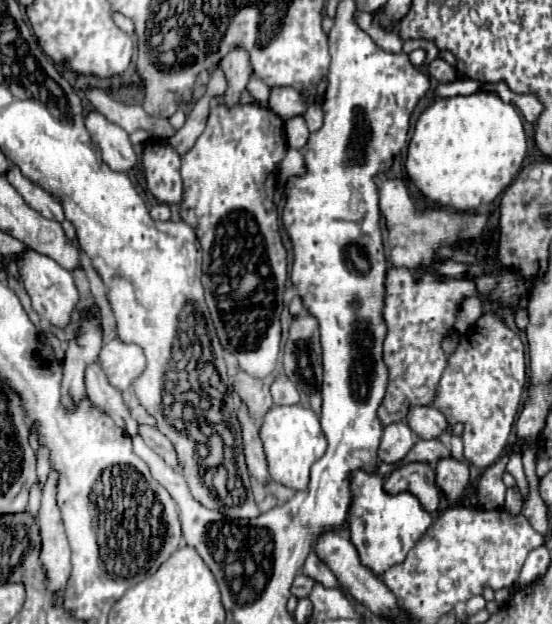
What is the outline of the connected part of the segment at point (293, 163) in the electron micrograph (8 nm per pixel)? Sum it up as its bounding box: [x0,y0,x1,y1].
[278,149,306,185]

